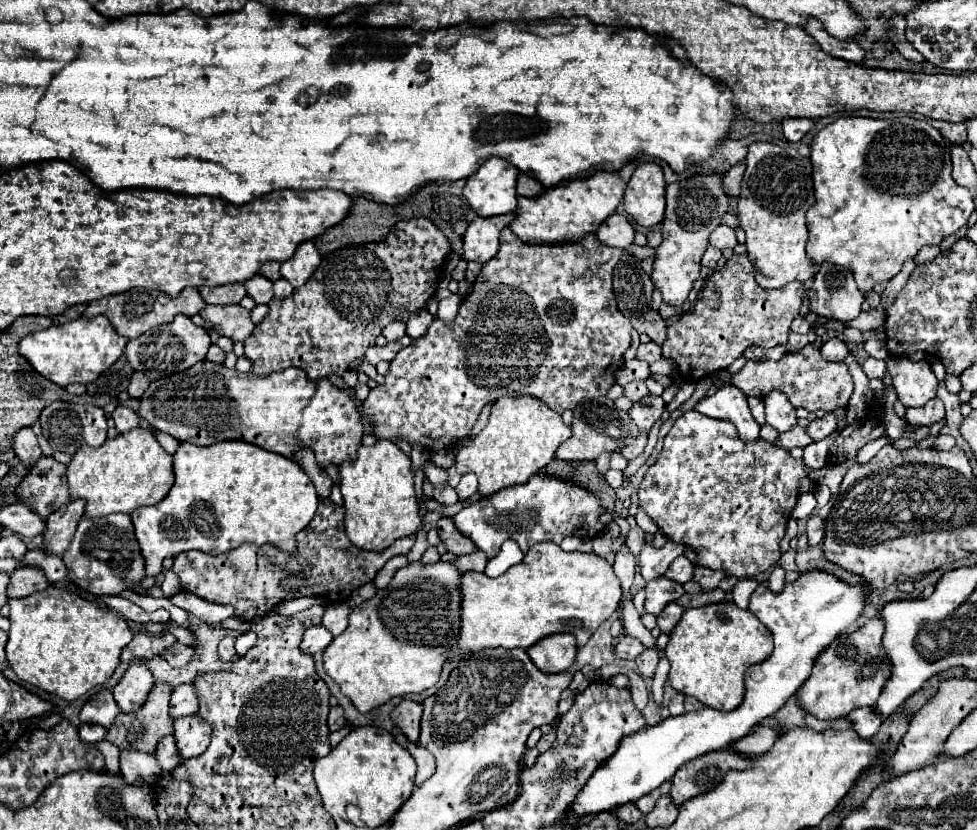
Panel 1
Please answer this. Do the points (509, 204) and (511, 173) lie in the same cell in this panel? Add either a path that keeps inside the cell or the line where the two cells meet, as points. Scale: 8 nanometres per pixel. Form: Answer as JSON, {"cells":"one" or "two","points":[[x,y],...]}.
{"cells":"one","points":[[497,191]]}

